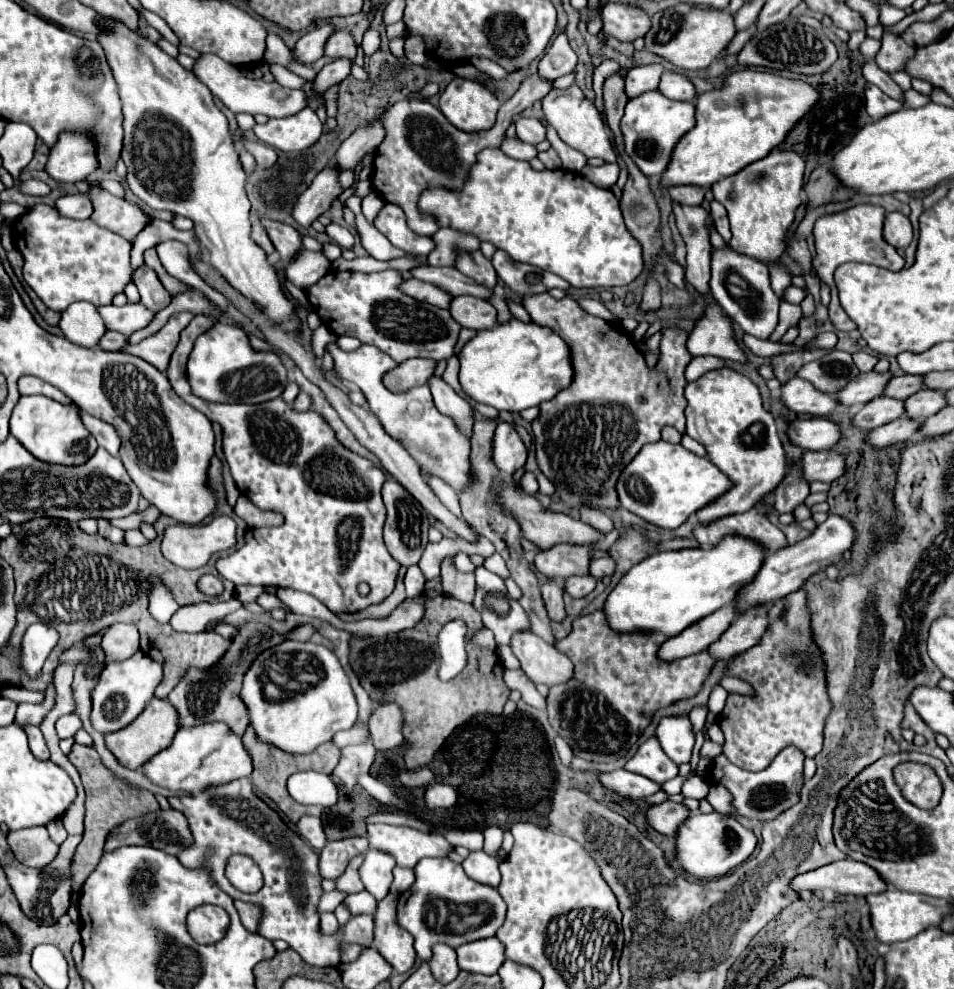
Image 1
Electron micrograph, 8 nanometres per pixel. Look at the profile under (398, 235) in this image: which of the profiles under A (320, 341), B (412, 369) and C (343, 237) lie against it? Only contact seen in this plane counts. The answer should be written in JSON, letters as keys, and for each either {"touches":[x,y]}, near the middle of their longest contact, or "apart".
{"A":"apart","B":"apart","C":"apart"}

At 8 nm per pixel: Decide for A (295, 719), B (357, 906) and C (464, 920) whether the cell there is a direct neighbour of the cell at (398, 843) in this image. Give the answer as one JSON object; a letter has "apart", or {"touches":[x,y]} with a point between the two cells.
{"A":"apart","B":"apart","C":{"touches":[431,857]}}

